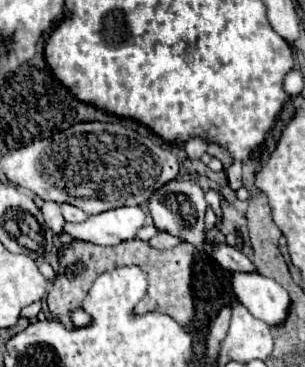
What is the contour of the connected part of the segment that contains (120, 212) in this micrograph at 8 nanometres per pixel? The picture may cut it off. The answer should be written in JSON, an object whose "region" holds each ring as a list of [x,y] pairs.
{"region":[[[122,206],[104,214],[90,216],[86,222],[76,224],[76,238],[100,246],[114,246],[118,242],[132,240],[144,222],[146,212],[140,206]]]}

